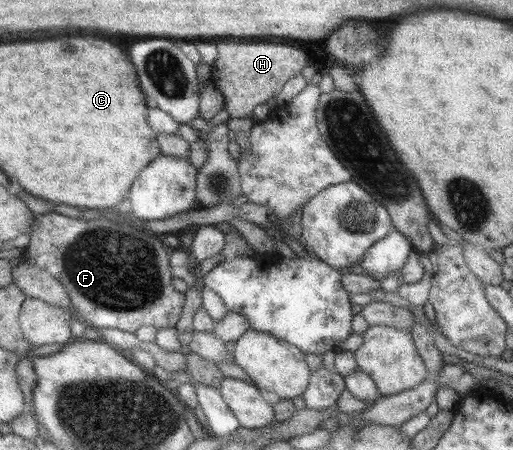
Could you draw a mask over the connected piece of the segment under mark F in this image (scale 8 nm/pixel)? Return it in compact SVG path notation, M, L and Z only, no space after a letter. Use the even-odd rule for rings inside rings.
M51 210L46 214L36 215L30 241L22 249L23 262L44 269L57 278L67 291L71 308L78 320L89 327L94 326L98 330L111 327L132 333L143 325L151 325L157 330L173 327L183 310L185 296L175 291L170 284L173 277L169 268L171 247L165 244L161 236L137 228L127 220L129 219L110 215L84 220Z

